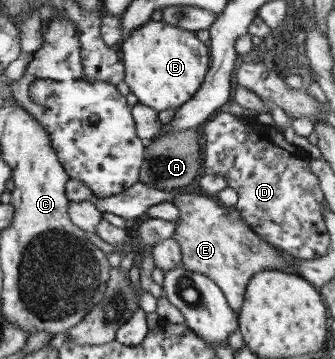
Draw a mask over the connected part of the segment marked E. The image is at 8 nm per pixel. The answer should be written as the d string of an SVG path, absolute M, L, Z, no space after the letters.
M195 190L176 197L172 202L179 208L181 217L179 221L175 221L177 227L173 238L177 238L182 246L181 265L185 269L203 272L215 280L237 313L240 313L244 306L249 282L255 274L263 270L295 273L295 269L291 269L286 263L283 253L264 241L235 207L223 206L215 197Z

